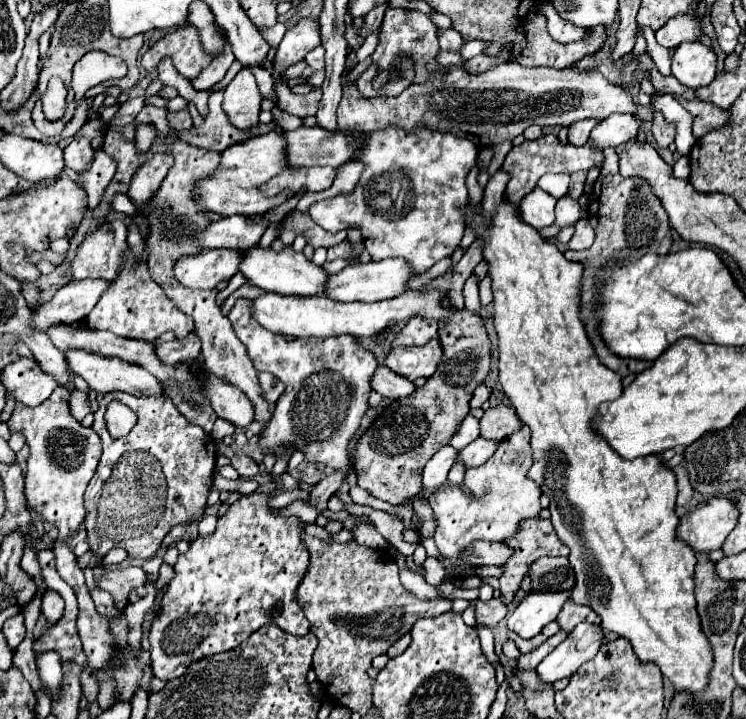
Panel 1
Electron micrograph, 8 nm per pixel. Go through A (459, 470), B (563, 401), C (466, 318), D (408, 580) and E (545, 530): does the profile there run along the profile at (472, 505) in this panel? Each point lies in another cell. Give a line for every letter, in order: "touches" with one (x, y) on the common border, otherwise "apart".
A: touches (461, 482)
B: touches (529, 442)
C: touches (433, 517)
D: apart
E: touches (520, 527)

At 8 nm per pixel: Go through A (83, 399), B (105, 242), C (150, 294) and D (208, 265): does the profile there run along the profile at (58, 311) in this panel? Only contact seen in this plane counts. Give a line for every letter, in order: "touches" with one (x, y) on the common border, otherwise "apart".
A: apart
B: touches (92, 277)
C: touches (98, 300)
D: apart

